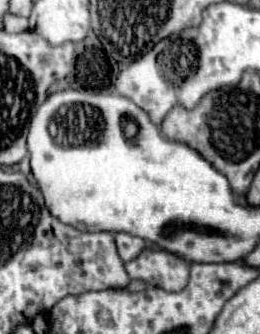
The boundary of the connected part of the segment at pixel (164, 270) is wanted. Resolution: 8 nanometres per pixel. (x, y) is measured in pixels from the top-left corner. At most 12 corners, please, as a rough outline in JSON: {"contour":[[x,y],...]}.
{"contour":[[144,249],[126,263],[132,279],[180,291],[188,283],[186,259]]}

